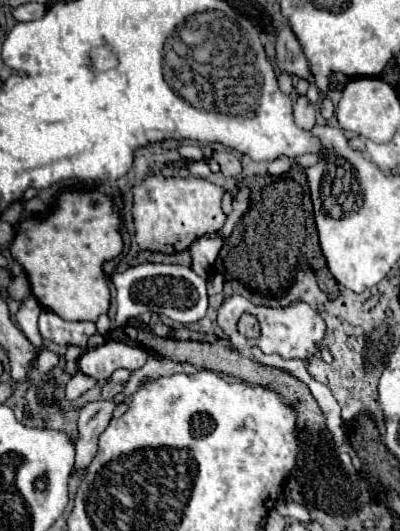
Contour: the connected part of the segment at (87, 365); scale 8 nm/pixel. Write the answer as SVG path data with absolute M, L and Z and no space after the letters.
M107 341L99 347L87 349L79 361L77 367L89 377L99 379L109 379L115 369L129 369L137 371L145 365L149 353L141 347L133 347L121 341Z

